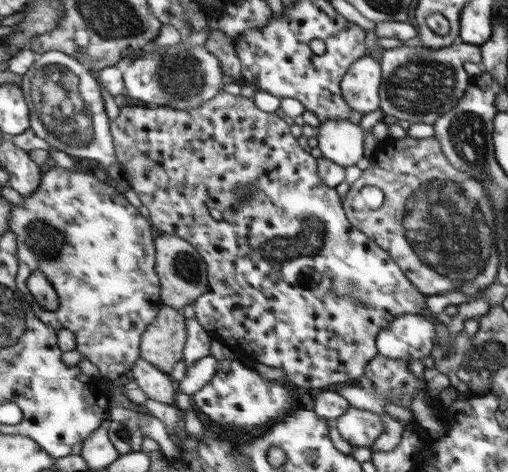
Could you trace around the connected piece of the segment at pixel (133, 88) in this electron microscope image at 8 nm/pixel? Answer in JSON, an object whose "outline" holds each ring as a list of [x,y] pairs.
{"outline":[[[175,43],[172,46],[161,47],[155,54],[146,53],[141,59],[135,59],[124,72],[128,94],[149,106],[158,104],[190,110],[202,106],[216,98],[224,90],[224,71],[217,60],[217,55],[209,52],[206,45]]]}

